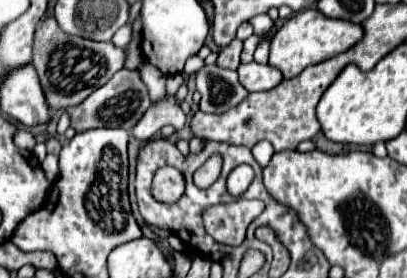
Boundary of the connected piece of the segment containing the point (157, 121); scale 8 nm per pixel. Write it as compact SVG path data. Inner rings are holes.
M166 94L160 102L152 104L146 114L138 120L138 126L134 126L130 130L130 136L141 141L148 141L156 134L160 132L160 128L171 124L176 129L183 129L188 125L187 117L180 104L176 102L176 98L172 94Z

